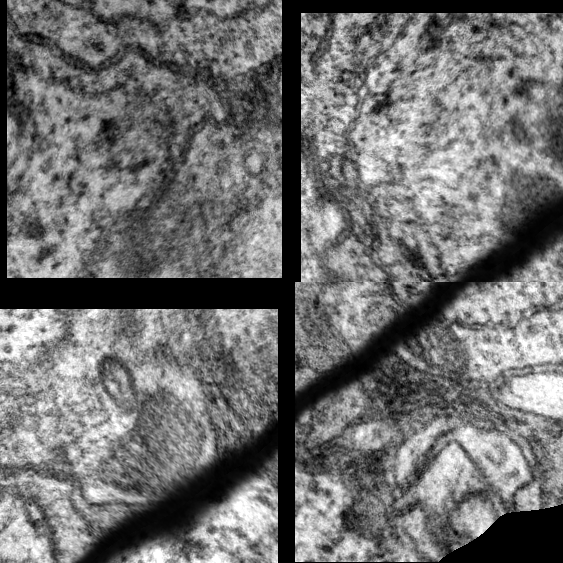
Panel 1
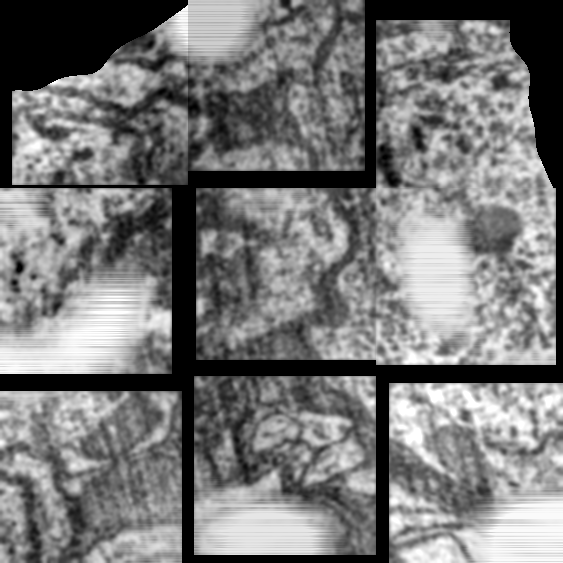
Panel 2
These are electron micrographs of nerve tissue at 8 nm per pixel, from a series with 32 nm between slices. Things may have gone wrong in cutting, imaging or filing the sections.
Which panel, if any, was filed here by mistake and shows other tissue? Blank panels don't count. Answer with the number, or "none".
none

